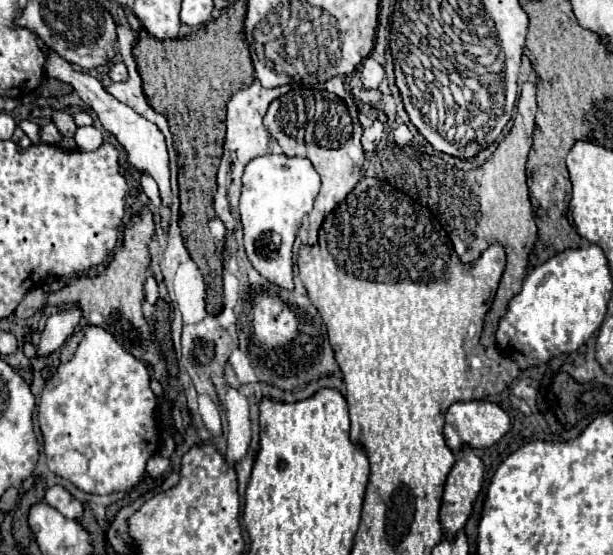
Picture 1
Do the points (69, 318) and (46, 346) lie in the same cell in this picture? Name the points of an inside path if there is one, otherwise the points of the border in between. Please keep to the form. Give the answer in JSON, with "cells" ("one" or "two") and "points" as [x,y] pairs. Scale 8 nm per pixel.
{"cells":"one","points":[[57,332]]}

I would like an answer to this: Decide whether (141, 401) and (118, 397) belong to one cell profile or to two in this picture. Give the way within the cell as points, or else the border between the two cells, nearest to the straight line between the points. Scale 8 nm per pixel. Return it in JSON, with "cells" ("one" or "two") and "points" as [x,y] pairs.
{"cells":"one","points":[[128,410]]}

